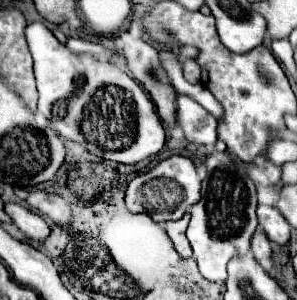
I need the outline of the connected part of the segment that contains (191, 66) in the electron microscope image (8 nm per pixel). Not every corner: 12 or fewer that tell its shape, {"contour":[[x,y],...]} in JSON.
{"contour":[[194,60],[184,62],[184,78],[190,84],[200,80],[200,68]]}

